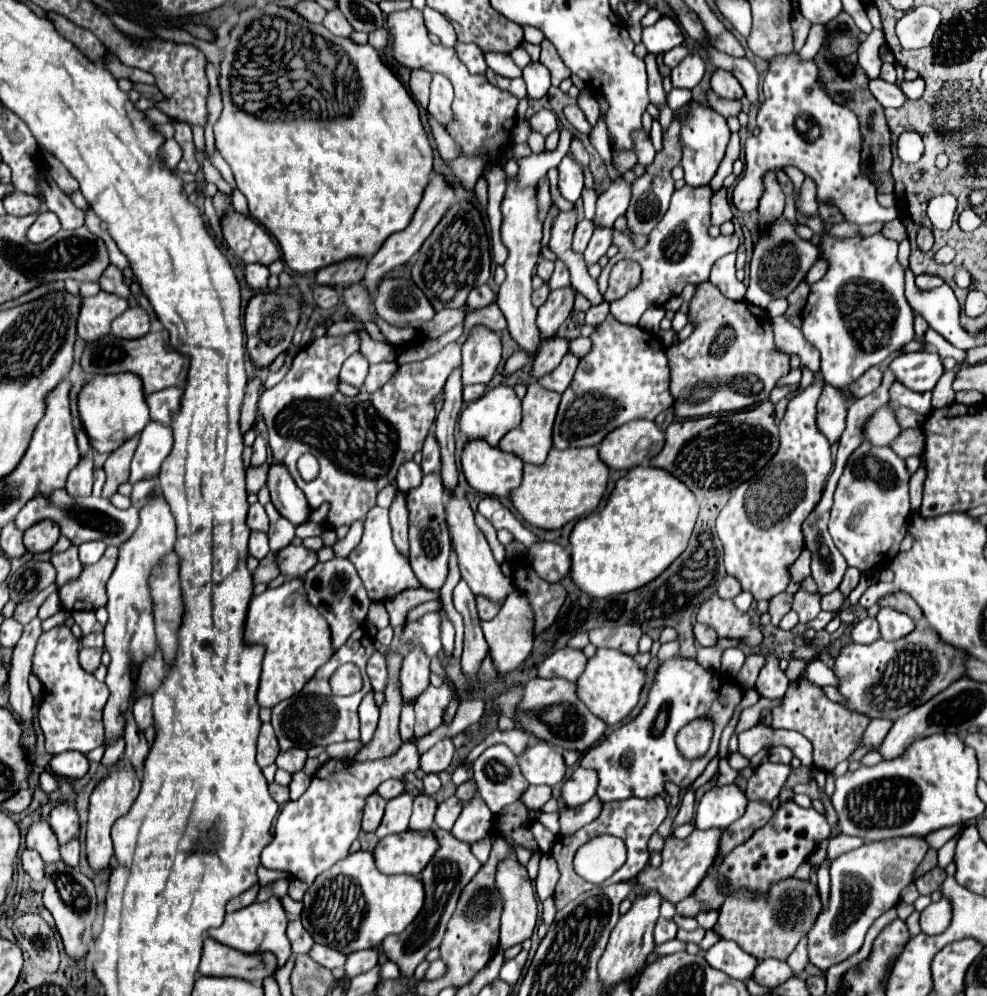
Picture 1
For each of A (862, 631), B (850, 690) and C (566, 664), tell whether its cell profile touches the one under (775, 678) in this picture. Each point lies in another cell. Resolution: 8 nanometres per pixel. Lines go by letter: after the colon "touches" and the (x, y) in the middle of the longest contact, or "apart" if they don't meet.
A: apart
B: apart
C: apart

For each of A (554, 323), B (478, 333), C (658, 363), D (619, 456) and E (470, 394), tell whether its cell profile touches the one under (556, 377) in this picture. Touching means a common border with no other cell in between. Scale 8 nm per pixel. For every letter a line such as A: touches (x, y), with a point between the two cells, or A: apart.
A: apart
B: apart
C: touches (573, 375)
D: apart
E: apart

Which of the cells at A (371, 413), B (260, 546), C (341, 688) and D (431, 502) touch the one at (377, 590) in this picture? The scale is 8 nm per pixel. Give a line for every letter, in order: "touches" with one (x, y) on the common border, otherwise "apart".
A: touches (367, 512)
B: apart
C: apart
D: touches (414, 573)

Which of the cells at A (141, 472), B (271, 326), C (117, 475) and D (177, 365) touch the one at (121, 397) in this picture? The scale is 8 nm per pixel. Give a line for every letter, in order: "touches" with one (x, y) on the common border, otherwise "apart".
A: touches (144, 427)
B: apart
C: touches (123, 443)
D: touches (125, 371)

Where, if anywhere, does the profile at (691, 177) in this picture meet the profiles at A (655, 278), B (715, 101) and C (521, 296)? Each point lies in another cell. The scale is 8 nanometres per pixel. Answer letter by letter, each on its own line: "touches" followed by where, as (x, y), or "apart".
A: touches (697, 186)
B: touches (716, 111)
C: apart

